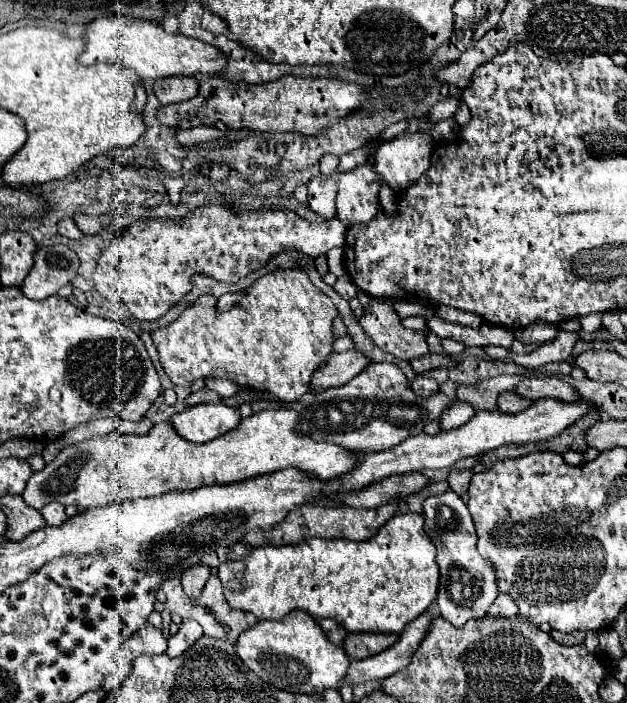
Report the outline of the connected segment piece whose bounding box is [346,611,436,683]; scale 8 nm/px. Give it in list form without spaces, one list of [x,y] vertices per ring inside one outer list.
[[[426,611],[424,615],[408,623],[398,643],[394,643],[390,649],[362,661],[352,661],[346,681],[366,683],[372,679],[386,679],[388,675],[394,675],[396,671],[404,669],[410,663],[412,655],[416,653],[416,647],[420,647],[420,639],[424,639],[424,631],[432,627],[434,617],[436,615],[432,611]]]

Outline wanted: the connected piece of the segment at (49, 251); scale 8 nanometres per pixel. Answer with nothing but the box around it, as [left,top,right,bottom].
[20,247,78,301]

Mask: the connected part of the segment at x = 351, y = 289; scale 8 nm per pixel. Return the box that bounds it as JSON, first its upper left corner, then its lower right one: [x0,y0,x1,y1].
[334,275,358,301]

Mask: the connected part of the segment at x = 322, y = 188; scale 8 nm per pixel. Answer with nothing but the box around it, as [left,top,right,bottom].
[308,175,338,219]

